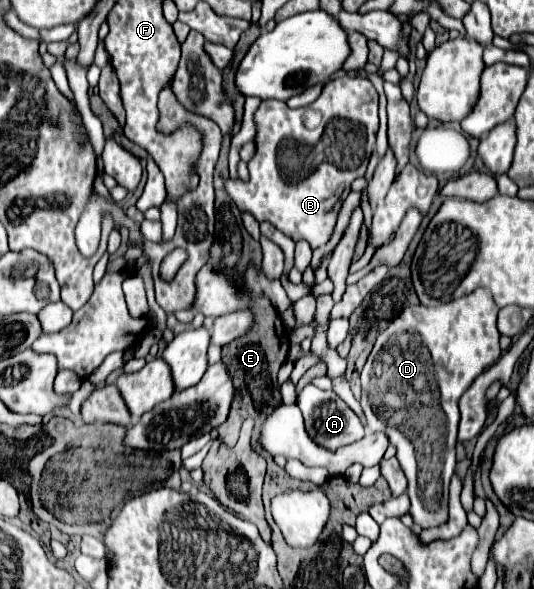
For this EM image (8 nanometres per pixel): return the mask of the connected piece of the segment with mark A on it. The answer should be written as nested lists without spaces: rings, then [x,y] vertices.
[[[305,386],[299,396],[297,396],[297,406],[303,412],[303,420],[305,420],[305,430],[307,434],[311,434],[311,438],[327,448],[327,450],[337,450],[339,446],[347,446],[353,444],[357,440],[363,438],[365,430],[363,424],[359,422],[357,414],[333,392],[333,390],[319,390],[315,386]]]

